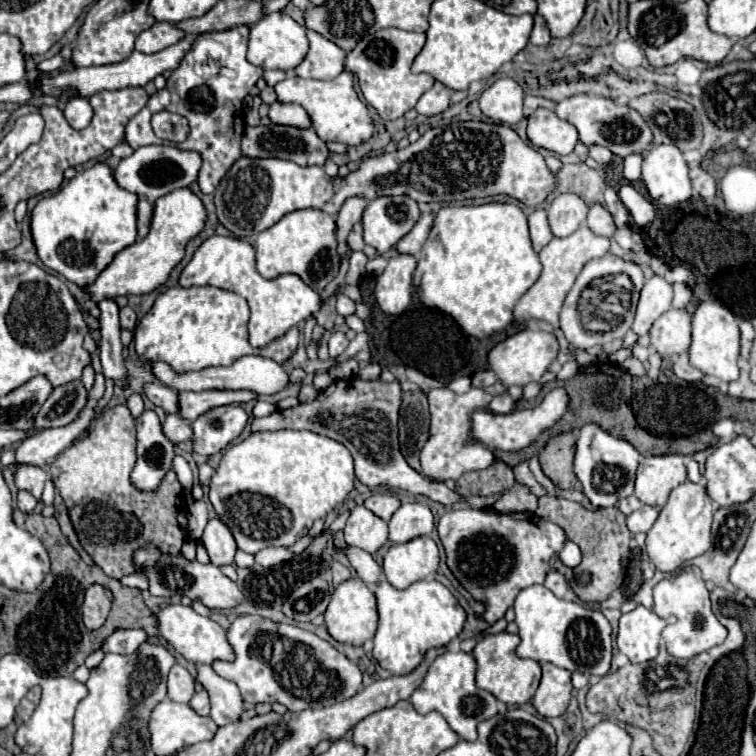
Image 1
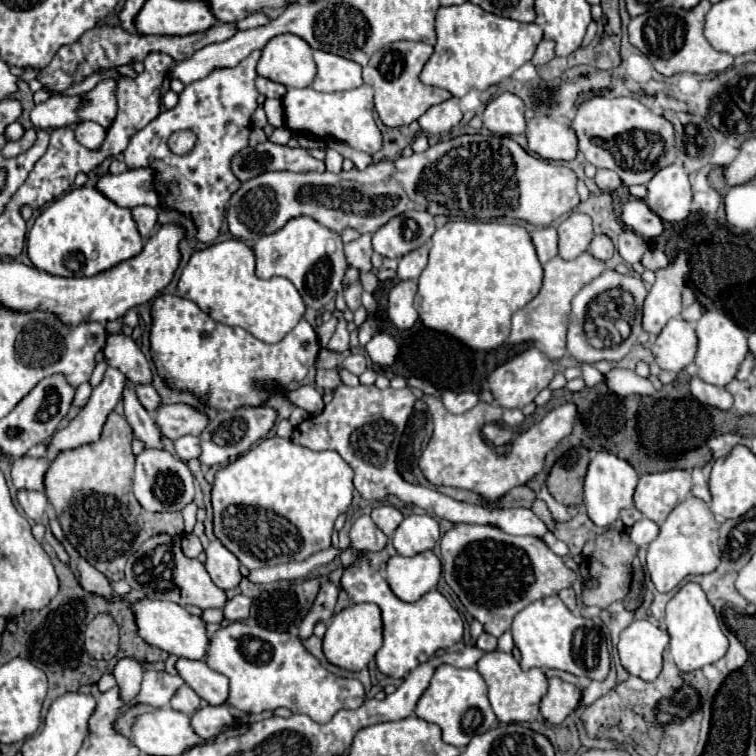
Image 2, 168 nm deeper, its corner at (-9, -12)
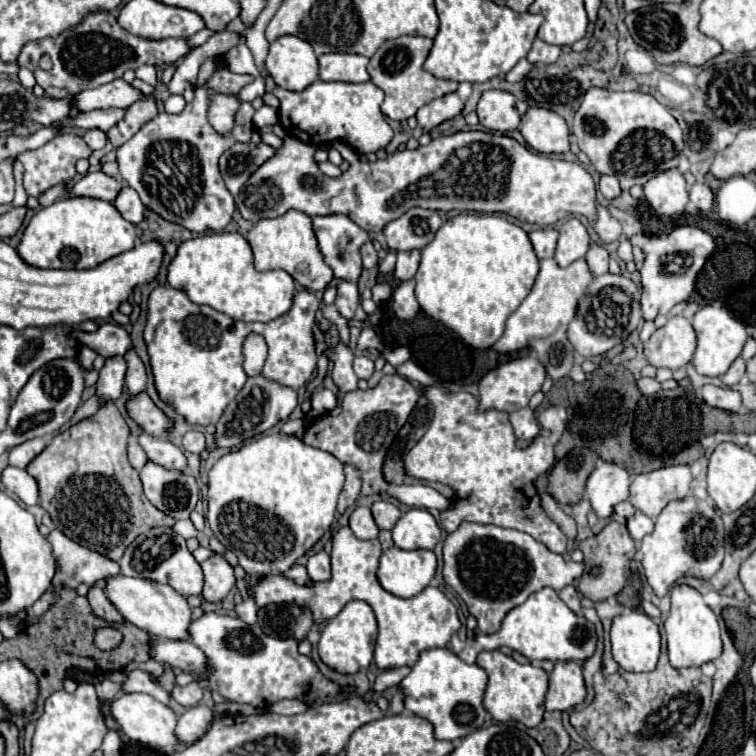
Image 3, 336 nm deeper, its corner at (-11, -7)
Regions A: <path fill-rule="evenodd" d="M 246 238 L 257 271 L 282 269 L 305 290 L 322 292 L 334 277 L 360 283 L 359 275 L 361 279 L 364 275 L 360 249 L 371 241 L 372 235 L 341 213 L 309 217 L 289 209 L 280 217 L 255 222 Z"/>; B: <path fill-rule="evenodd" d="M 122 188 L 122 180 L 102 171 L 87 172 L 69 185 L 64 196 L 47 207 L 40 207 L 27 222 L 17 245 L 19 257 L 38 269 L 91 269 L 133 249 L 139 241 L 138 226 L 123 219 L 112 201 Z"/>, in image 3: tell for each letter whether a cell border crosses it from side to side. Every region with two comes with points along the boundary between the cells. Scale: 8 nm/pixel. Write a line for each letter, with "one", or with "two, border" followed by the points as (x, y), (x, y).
A: two, border (311, 217), (312, 231), (318, 251), (334, 276)
B: two, border (63, 196), (91, 196), (111, 202)

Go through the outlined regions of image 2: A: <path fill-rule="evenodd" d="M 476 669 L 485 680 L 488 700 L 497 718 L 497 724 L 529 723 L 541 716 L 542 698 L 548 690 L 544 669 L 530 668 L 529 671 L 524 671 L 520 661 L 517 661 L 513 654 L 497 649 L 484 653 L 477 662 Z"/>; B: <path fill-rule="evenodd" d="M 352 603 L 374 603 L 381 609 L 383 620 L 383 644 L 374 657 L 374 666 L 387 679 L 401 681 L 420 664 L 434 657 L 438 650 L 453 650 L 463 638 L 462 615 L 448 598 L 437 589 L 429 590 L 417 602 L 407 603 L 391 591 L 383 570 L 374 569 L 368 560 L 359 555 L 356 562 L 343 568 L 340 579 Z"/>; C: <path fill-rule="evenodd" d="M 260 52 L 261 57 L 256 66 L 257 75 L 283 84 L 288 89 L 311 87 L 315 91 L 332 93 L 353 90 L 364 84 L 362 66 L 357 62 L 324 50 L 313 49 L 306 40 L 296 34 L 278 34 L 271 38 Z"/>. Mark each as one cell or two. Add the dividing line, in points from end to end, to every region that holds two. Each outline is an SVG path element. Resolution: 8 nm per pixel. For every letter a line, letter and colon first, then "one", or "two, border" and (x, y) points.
A: one
B: one
C: two, border (314, 49), (315, 75), (310, 86)

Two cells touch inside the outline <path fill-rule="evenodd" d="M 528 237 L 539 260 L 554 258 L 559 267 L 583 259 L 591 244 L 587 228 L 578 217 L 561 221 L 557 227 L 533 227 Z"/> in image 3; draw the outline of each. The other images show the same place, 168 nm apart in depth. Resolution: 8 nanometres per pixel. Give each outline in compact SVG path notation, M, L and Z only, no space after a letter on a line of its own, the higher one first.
M570 217L557 225L558 240L554 260L559 267L568 267L583 259L591 244L587 228L578 217Z
M533 227L529 229L528 237L539 260L554 258L558 240L557 227Z

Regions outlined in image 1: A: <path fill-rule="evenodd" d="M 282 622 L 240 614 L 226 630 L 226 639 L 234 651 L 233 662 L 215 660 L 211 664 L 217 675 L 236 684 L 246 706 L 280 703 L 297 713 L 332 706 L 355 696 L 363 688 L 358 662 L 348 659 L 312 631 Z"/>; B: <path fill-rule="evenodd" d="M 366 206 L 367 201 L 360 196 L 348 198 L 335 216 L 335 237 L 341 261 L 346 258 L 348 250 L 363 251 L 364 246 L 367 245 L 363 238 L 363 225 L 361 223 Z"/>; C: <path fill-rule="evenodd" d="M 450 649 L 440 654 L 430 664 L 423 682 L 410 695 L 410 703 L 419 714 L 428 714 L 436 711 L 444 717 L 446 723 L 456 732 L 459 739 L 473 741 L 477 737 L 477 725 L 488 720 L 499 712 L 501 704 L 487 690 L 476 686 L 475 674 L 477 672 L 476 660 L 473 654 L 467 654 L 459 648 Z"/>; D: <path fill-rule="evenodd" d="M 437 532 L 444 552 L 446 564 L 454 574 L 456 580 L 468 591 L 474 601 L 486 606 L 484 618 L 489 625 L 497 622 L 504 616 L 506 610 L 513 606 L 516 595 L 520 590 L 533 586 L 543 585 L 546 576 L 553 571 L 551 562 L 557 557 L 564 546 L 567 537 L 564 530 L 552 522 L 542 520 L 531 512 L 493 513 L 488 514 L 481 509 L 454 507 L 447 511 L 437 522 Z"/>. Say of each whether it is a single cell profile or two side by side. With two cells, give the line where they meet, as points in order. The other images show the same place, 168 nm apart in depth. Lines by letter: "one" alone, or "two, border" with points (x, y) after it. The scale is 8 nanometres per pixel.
A: one
B: two, border (360, 223), (358, 222), (347, 235), (346, 242), (351, 249)
C: one
D: one

